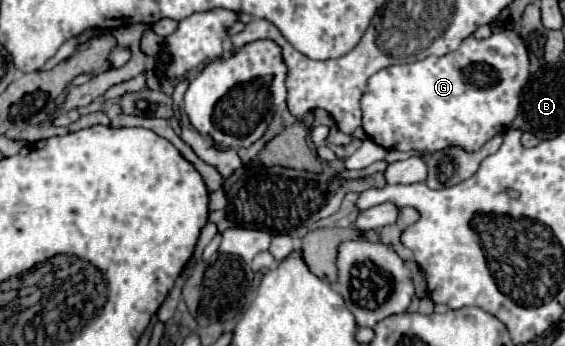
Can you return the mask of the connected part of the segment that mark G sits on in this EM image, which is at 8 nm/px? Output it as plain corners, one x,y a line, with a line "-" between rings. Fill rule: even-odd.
505,29
488,39
468,37
460,49
442,55
426,57
406,65
390,65
370,77
362,95
362,127
366,135
384,149
398,151
438,151
448,145
464,149
480,149
488,139
510,129
518,109
522,87
530,80
528,51
515,30

